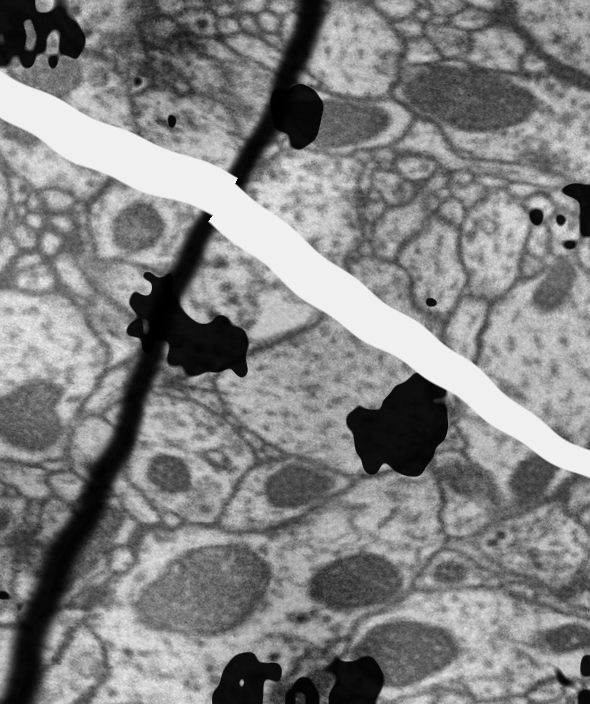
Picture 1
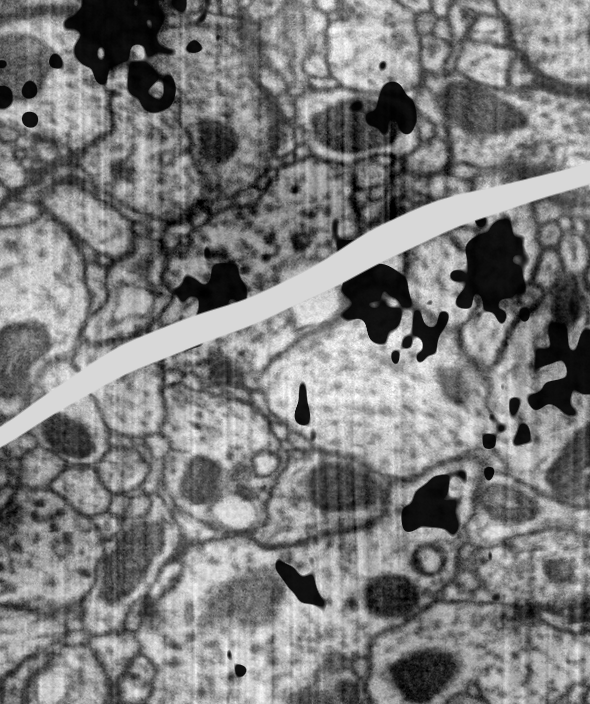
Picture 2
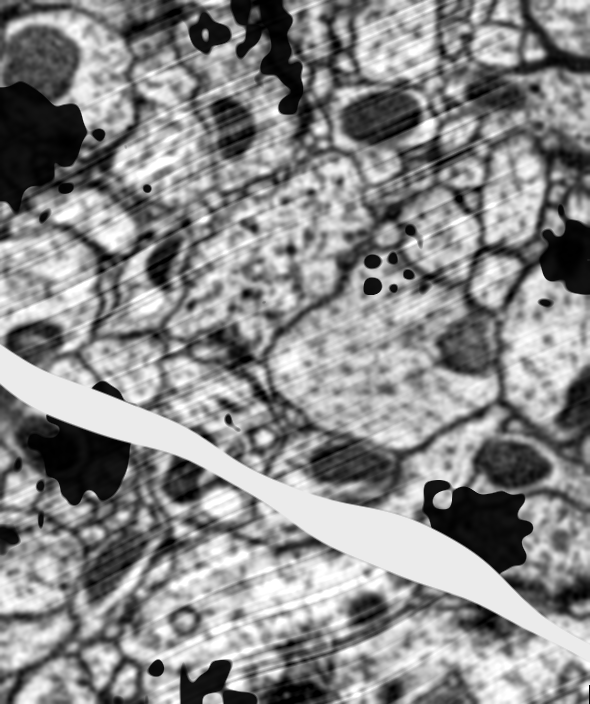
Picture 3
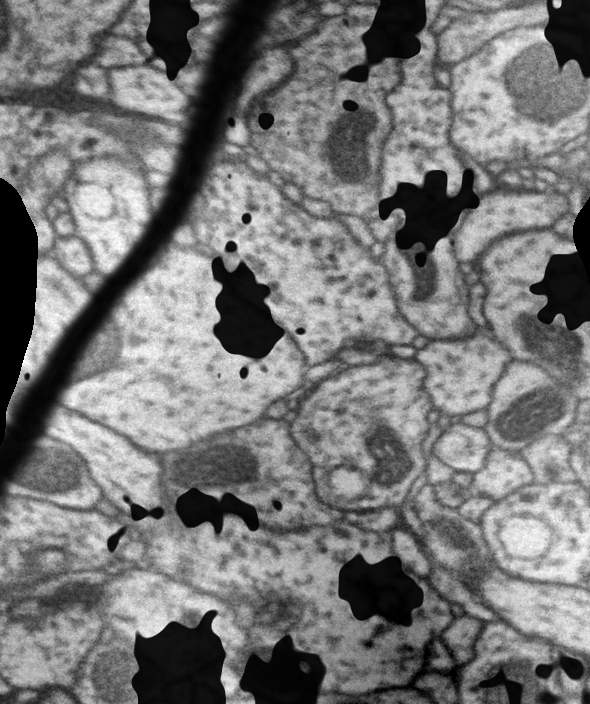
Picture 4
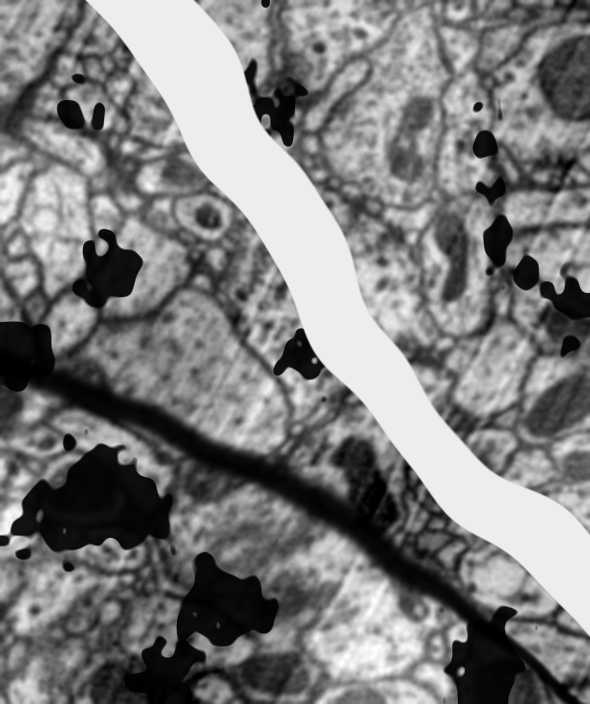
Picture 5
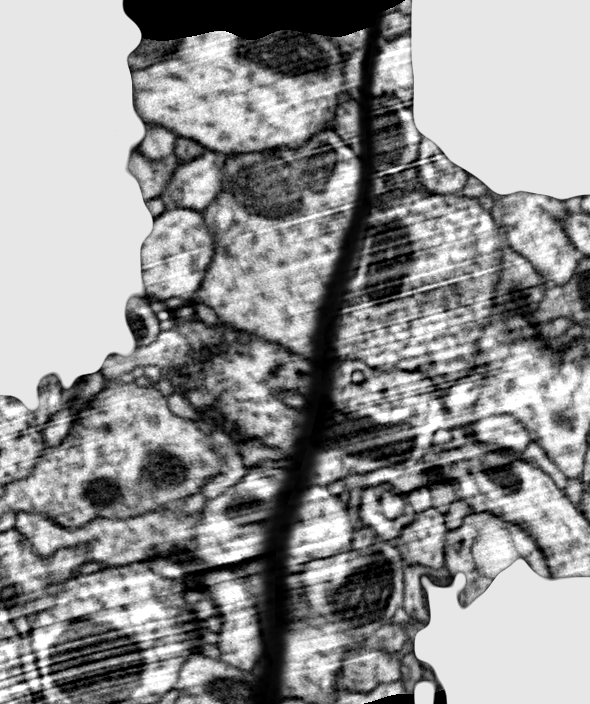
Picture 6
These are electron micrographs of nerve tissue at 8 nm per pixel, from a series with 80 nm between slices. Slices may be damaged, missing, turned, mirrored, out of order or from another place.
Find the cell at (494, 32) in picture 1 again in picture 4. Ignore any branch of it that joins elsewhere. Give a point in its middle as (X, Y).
(142, 89)

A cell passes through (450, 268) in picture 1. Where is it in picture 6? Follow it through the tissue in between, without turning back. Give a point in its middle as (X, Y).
(161, 257)

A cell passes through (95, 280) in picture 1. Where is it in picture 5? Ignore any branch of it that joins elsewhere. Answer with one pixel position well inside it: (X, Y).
(519, 208)

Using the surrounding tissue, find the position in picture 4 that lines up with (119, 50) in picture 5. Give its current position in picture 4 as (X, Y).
(200, 40)

